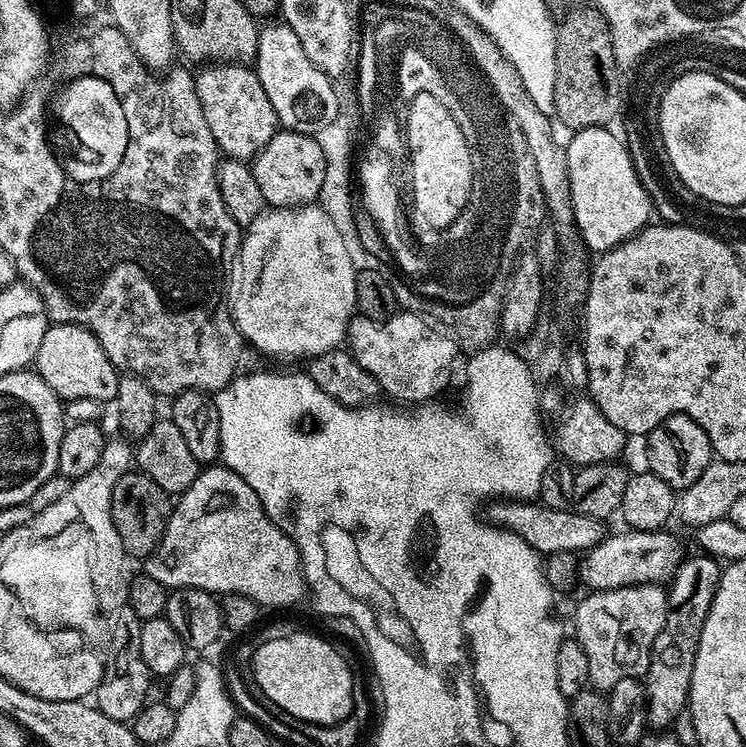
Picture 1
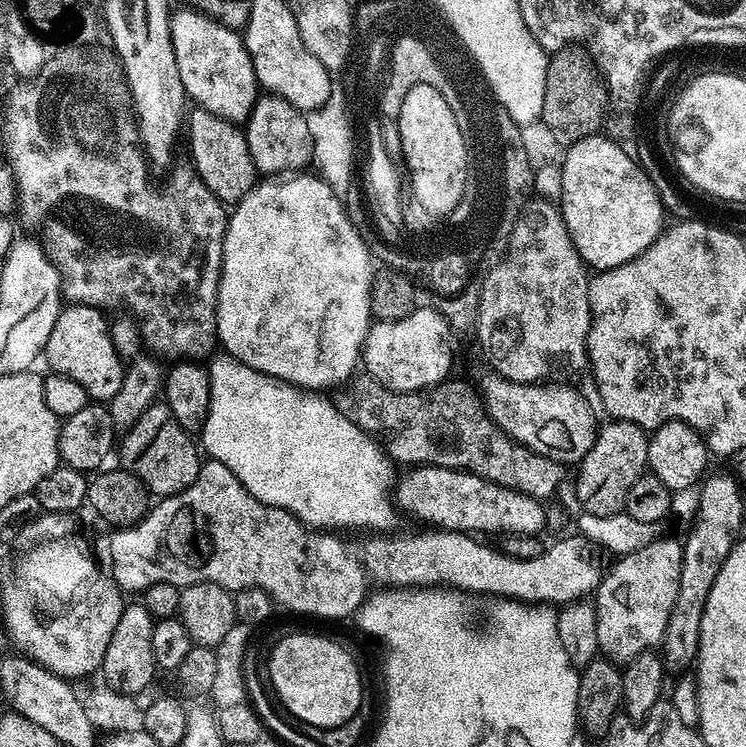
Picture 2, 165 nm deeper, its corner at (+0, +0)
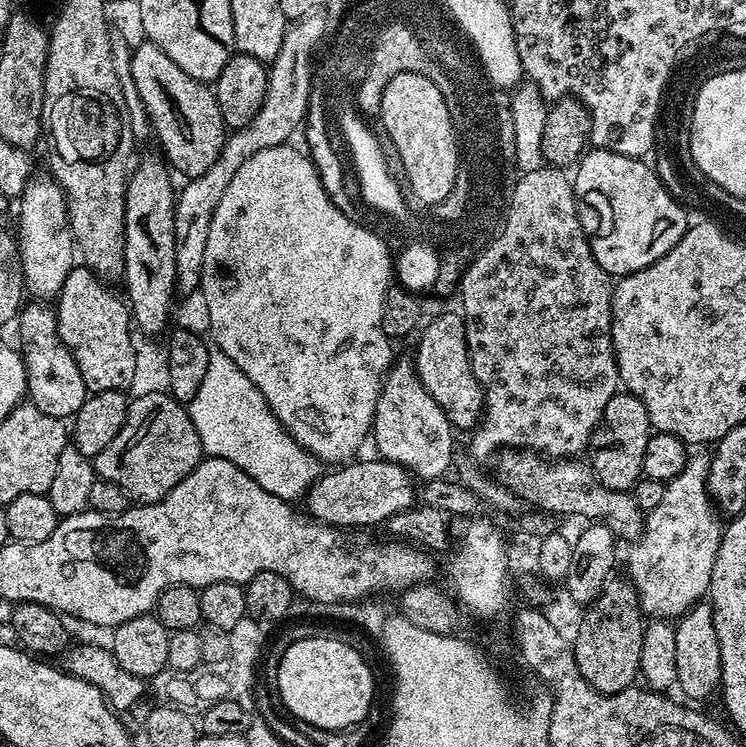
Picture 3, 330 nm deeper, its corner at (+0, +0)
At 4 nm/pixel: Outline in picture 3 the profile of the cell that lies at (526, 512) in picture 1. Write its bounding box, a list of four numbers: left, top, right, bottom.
[306,459,417,530]

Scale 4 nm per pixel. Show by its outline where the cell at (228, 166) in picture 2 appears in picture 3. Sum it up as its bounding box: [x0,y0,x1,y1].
[130,42,226,178]

